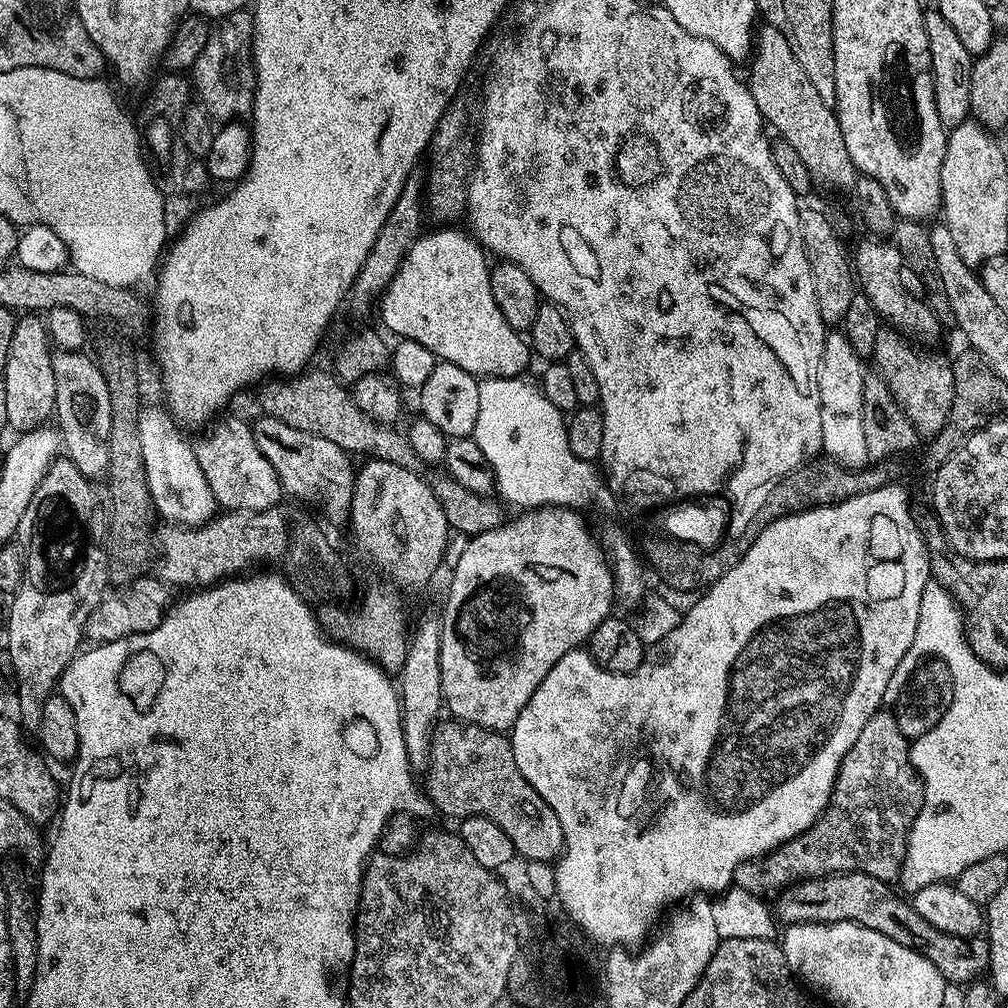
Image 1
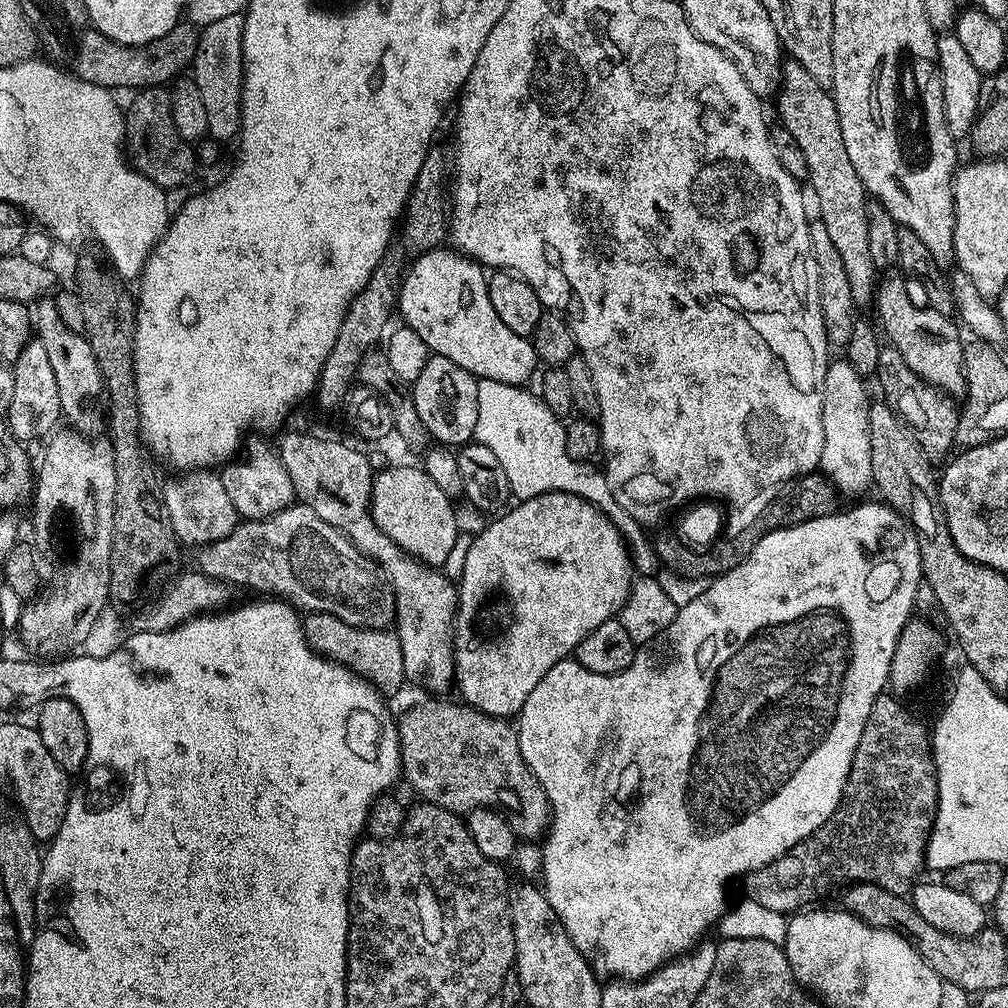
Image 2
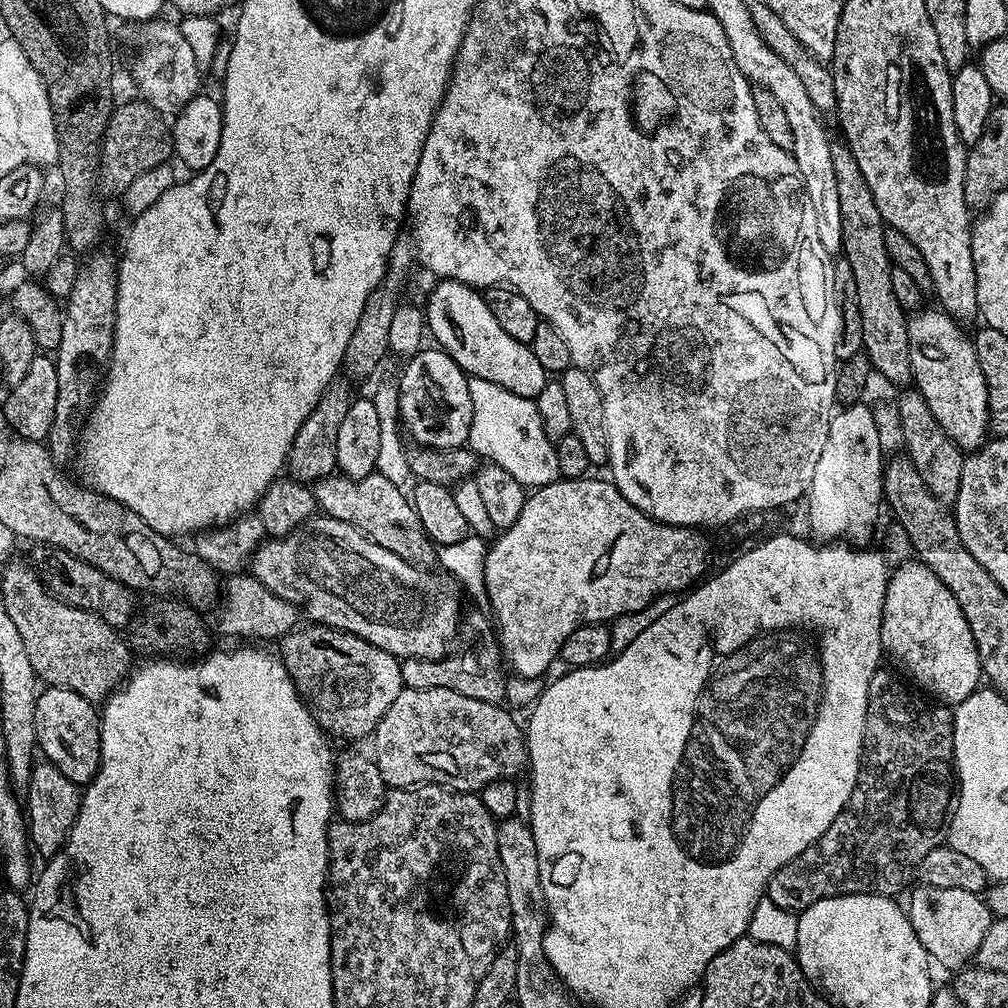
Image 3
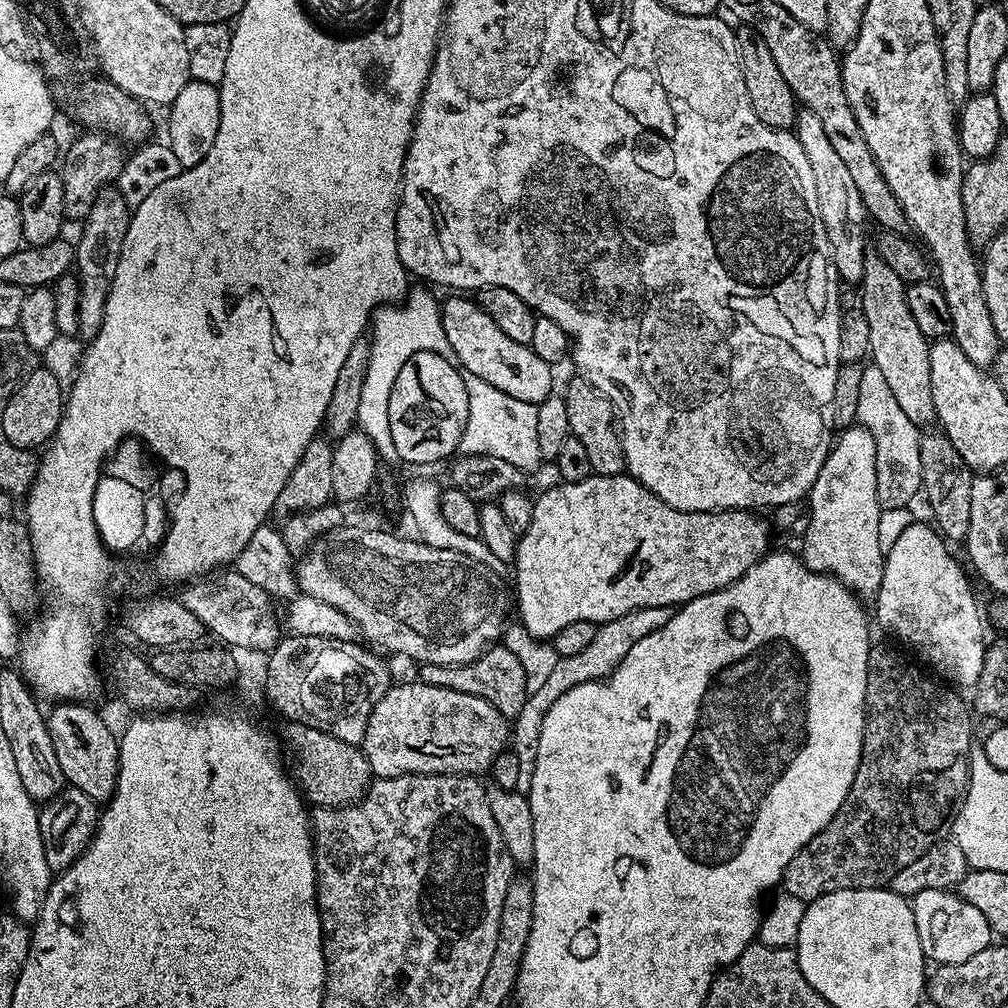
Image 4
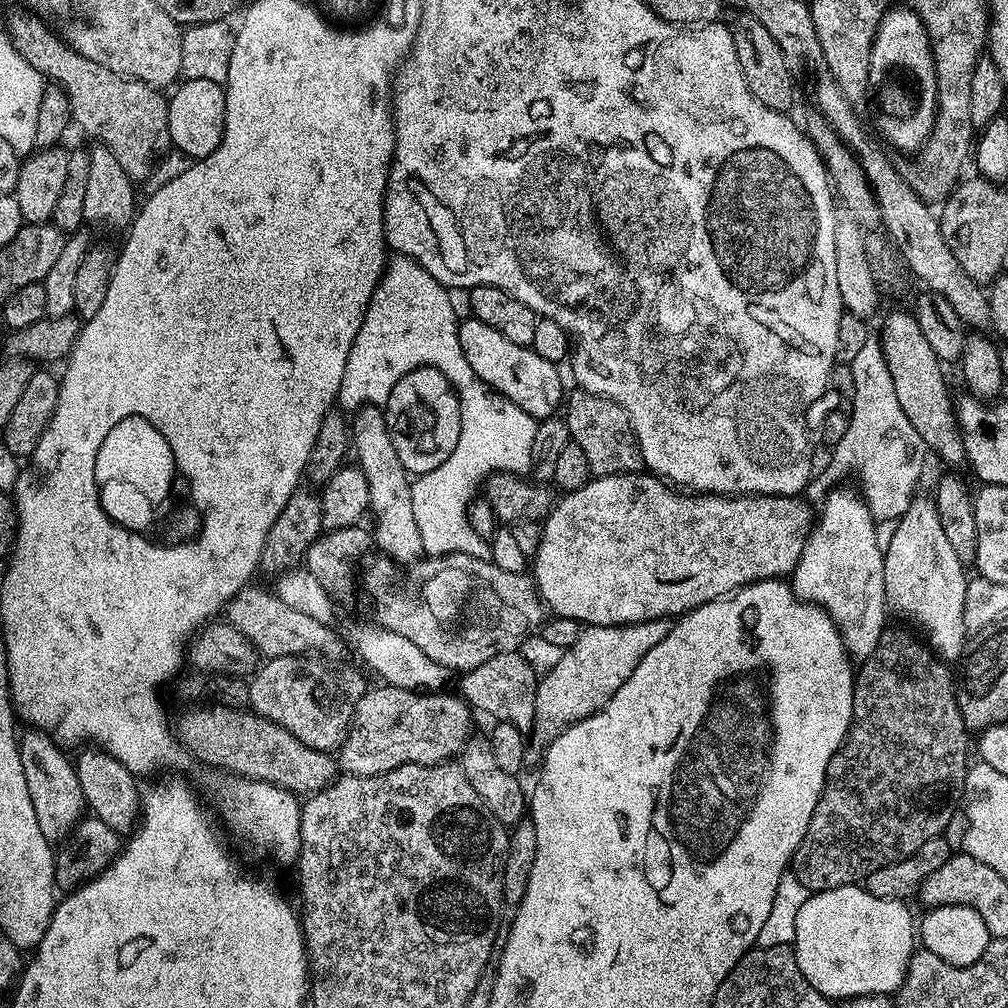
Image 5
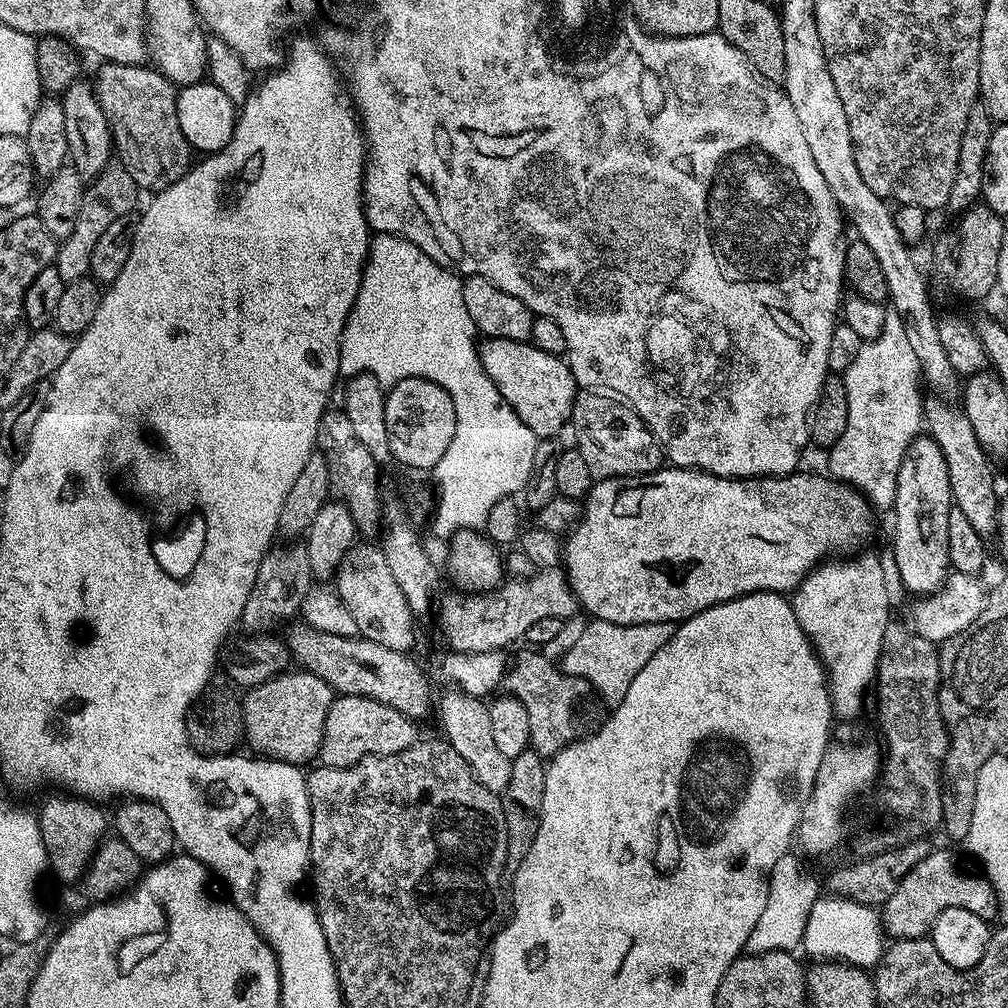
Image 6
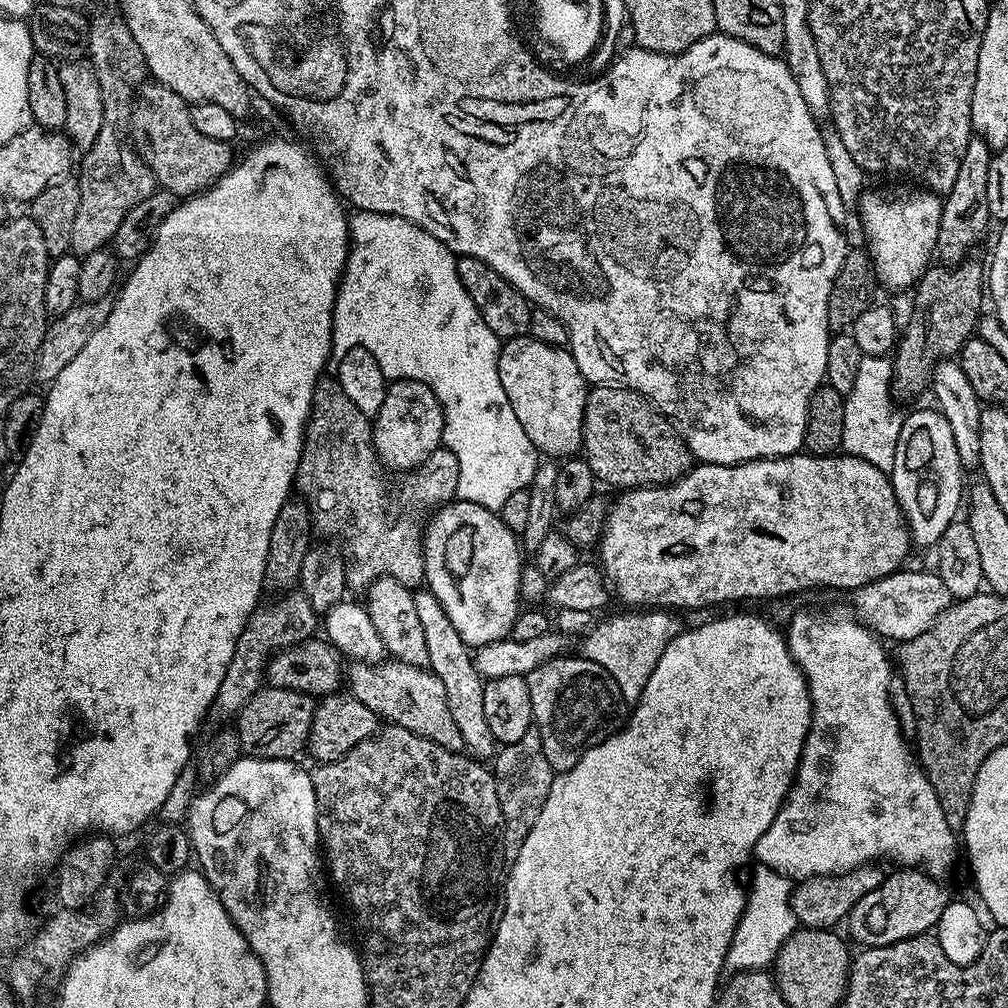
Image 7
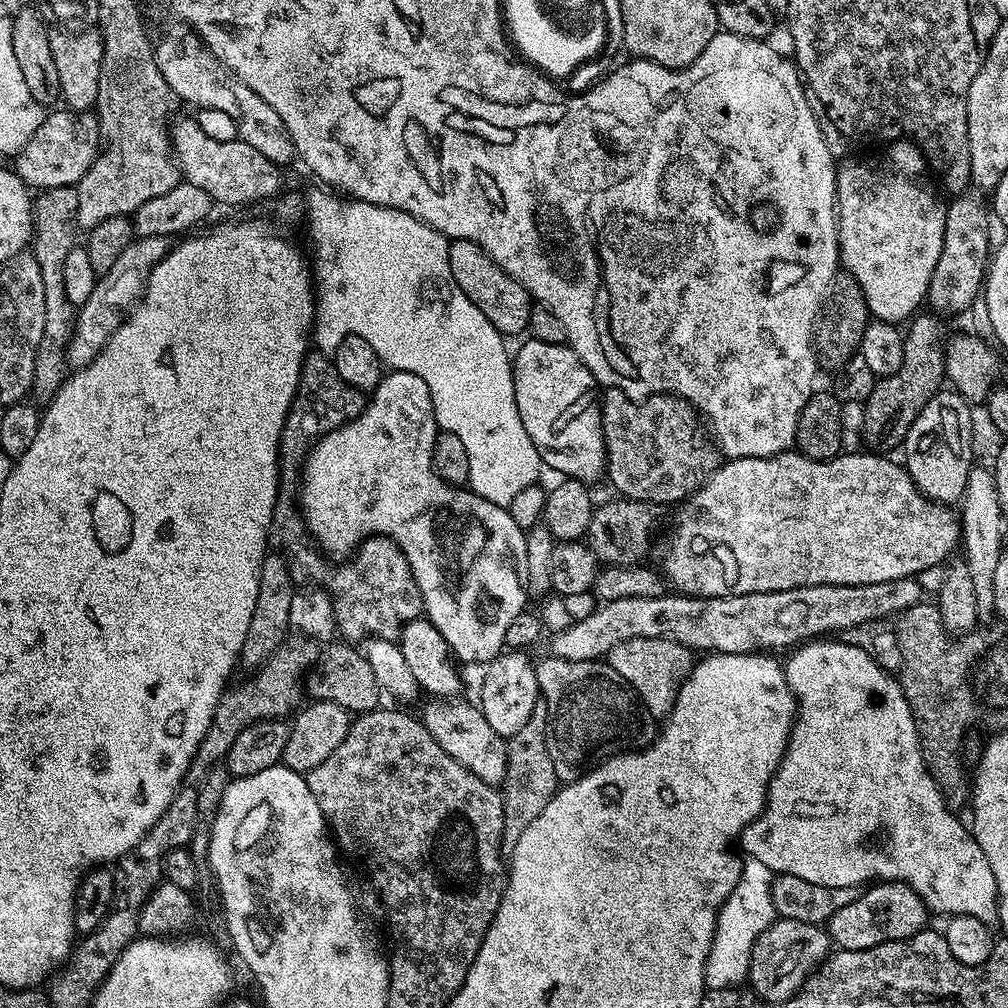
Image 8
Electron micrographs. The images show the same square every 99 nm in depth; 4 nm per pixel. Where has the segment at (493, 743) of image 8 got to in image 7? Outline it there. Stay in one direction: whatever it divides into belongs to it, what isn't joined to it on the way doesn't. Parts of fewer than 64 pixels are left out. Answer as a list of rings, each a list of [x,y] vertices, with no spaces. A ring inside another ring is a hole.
[[[391,658],[378,664],[352,662],[346,668],[346,688],[351,696],[362,702],[362,706],[370,706],[381,721],[402,726],[451,752],[464,748],[462,734],[458,734],[458,726],[454,726],[454,717],[446,702],[442,678],[428,668],[410,666]]]

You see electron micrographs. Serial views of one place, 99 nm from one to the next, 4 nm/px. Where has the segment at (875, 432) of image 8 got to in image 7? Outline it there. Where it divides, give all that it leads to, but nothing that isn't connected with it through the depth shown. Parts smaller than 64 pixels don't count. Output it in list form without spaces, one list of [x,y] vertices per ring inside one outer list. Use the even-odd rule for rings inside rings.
[[[969,258],[953,263],[951,266],[940,266],[944,268],[929,267],[928,271],[920,277],[915,285],[916,305],[912,308],[912,317],[908,325],[903,325],[902,335],[899,337],[898,345],[894,350],[894,363],[892,374],[894,377],[894,388],[900,392],[920,392],[929,387],[932,371],[941,358],[952,358],[959,353],[960,349],[977,331],[976,323],[980,320],[980,311],[986,308],[986,268],[979,264],[975,258]]]

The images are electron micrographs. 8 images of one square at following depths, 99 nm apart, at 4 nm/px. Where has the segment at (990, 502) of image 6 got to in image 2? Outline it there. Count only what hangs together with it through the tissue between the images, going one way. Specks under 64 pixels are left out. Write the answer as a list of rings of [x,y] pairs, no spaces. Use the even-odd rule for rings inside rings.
[[[789,59],[782,68],[782,89],[778,98],[784,127],[794,134],[810,173],[810,185],[820,207],[818,219],[826,226],[826,234],[834,241],[834,247],[846,266],[846,278],[850,281],[850,294],[854,294],[857,306],[864,306],[877,299],[878,267],[870,256],[870,226],[868,205],[870,197],[862,186],[862,178],[846,154],[846,141],[842,138],[842,122],[838,118],[836,103],[829,89],[823,88],[797,60]]]

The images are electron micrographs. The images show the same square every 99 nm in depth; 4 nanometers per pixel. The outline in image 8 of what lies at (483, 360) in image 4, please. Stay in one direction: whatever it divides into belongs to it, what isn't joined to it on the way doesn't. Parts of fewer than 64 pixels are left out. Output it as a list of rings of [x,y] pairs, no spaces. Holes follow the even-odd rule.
[[[531,338],[520,349],[515,349],[512,356],[512,377],[514,378],[514,398],[518,402],[518,414],[522,418],[522,426],[526,426],[526,434],[530,434],[530,442],[538,450],[541,461],[548,464],[564,478],[593,482],[605,475],[608,459],[604,445],[602,430],[602,414],[600,413],[601,393],[594,374],[578,358],[578,354],[569,348],[567,343],[551,344]]]

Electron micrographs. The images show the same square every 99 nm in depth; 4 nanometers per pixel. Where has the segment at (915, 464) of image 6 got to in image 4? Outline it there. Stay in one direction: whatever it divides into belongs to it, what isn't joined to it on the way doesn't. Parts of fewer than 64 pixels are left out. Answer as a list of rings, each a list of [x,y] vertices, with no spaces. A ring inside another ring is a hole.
[[[928,523],[928,524],[908,524],[908,525],[906,525],[905,528],[902,529],[901,532],[897,534],[896,541],[894,541],[892,545],[890,543],[887,545],[886,555],[885,555],[885,558],[884,558],[884,573],[882,574],[882,582],[880,583],[878,594],[876,595],[876,597],[874,597],[874,604],[876,604],[876,616],[875,616],[875,612],[874,612],[874,618],[875,618],[875,621],[876,621],[876,618],[877,618],[879,624],[884,629],[886,629],[890,633],[898,636],[900,639],[902,639],[906,643],[910,644],[914,649],[918,650],[924,656],[925,660],[944,679],[946,679],[946,680],[943,680],[943,681],[946,681],[947,683],[950,683],[951,685],[954,685],[955,687],[958,687],[959,689],[962,689],[962,690],[965,690],[964,688],[971,689],[972,687],[975,687],[975,684],[977,683],[977,681],[979,681],[983,677],[983,674],[984,674],[983,670],[984,670],[984,658],[986,656],[986,644],[984,642],[984,626],[982,624],[982,622],[984,623],[984,618],[983,618],[983,615],[982,615],[982,610],[980,612],[980,610],[978,608],[978,604],[976,602],[976,598],[972,594],[971,588],[968,586],[968,578],[967,578],[967,576],[964,574],[963,570],[960,569],[960,566],[956,562],[955,558],[952,557],[950,553],[948,553],[949,545],[946,543],[944,537],[940,535],[939,531],[937,531],[937,529],[935,527],[933,527],[933,525],[931,523]]]

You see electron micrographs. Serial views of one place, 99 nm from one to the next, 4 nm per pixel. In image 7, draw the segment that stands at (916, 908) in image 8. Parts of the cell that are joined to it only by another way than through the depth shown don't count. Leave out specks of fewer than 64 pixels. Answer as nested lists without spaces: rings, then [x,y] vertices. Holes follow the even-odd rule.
[[[904,866],[896,871],[900,872],[889,871],[878,886],[878,890],[870,890],[866,898],[860,899],[848,911],[847,935],[853,941],[856,939],[864,948],[890,946],[906,938],[931,933],[938,918],[942,918],[942,910],[946,910],[946,906],[950,903],[950,896],[944,893],[941,881],[937,877],[911,866]]]

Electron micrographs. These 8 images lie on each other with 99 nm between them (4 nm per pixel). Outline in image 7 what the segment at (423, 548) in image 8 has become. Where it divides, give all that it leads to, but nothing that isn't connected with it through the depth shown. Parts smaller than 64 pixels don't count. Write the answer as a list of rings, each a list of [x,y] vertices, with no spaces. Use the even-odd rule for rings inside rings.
[[[398,380],[389,383],[388,393],[382,402],[382,410],[374,417],[372,445],[385,469],[397,468],[404,474],[417,468],[444,439],[444,411],[438,398],[422,382]],[[457,499],[431,513],[422,533],[424,542],[424,584],[427,591],[438,598],[446,618],[454,622],[454,630],[466,642],[469,649],[475,650],[490,642],[505,639],[512,631],[517,612],[521,611],[520,570],[522,567],[522,544],[517,533],[509,530],[499,518],[493,519],[492,528],[472,528],[478,509],[476,505]]]

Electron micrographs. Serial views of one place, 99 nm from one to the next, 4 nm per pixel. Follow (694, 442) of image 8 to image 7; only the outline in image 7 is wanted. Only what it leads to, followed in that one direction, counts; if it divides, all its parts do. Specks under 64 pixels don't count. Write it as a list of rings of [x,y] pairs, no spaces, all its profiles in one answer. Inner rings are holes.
[[[611,384],[588,389],[582,456],[597,481],[615,490],[672,484],[694,464],[692,451],[685,446],[675,423],[665,413],[653,407],[640,393]]]

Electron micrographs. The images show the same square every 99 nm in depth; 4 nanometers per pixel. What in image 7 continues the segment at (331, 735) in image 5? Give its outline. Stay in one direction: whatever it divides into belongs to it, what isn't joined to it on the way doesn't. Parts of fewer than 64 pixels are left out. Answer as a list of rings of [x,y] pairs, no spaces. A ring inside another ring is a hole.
[[[261,687],[234,720],[241,753],[254,760],[296,760],[308,743],[310,722],[314,718],[316,706],[317,701],[302,692]]]

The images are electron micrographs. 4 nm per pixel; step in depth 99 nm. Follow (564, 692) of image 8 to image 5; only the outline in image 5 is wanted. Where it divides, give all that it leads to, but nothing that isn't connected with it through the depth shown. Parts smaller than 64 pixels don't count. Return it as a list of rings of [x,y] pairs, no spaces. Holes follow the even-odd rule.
[[[519,651],[494,654],[490,662],[482,662],[482,666],[472,668],[459,677],[459,695],[467,700],[473,709],[485,712],[496,722],[515,724],[521,730],[532,727],[534,718],[535,694],[538,672],[532,669],[532,664]]]

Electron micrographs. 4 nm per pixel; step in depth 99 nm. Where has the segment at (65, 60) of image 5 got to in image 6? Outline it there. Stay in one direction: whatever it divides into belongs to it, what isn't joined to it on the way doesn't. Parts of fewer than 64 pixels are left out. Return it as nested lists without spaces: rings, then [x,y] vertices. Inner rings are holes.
[[[112,61],[101,63],[94,79],[96,97],[103,113],[106,114],[108,127],[112,130],[113,141],[117,147],[122,148],[124,154],[123,163],[131,174],[139,189],[144,188],[149,192],[157,192],[184,176],[190,167],[188,153],[190,147],[182,134],[177,118],[177,87],[171,80],[165,78],[155,67],[143,64],[118,64]]]

